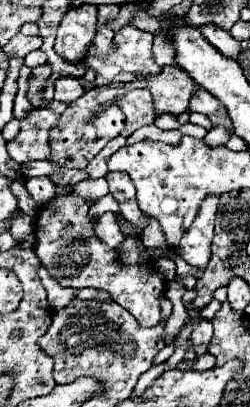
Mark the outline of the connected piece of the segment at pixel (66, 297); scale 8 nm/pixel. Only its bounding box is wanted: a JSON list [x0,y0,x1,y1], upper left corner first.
[40,266,76,312]

